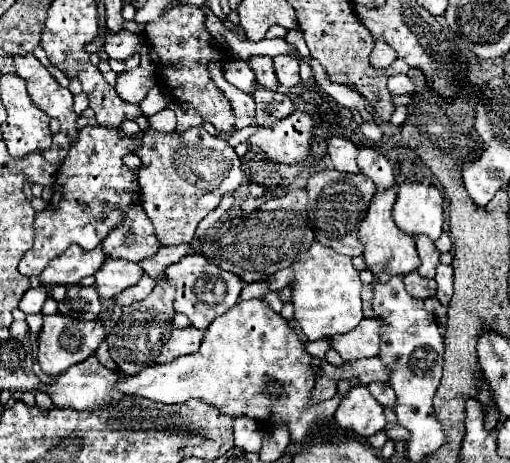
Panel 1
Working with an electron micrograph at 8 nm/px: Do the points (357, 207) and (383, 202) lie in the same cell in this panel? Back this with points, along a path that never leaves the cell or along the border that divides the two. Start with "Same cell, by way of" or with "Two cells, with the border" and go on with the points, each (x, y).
Two cells, with the border (362, 256), (364, 246), (359, 240), (359, 228), (367, 215), (367, 208), (371, 198), (378, 191)

